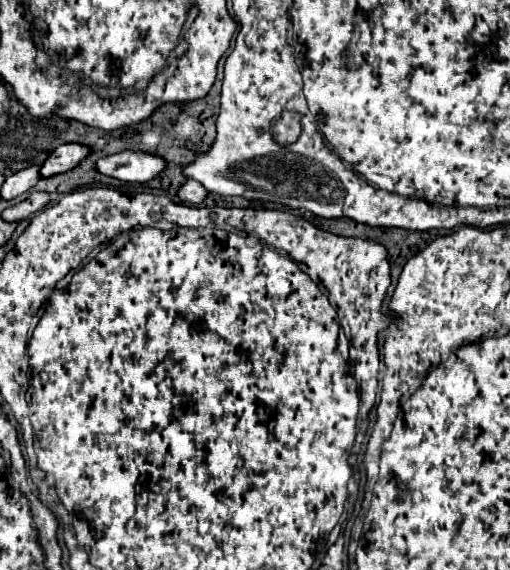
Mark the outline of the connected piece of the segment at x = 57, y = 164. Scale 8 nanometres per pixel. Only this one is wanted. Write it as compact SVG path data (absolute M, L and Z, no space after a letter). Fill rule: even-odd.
M80 143L62 145L48 155L48 159L44 161L44 165L40 169L40 175L52 177L52 175L58 175L58 173L66 173L66 171L74 169L88 155L92 155L92 149L88 145L80 145Z

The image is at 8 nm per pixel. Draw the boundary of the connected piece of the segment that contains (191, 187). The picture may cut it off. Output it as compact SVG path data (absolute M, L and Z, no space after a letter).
M188 179L188 181L184 183L184 187L178 189L178 197L180 197L182 201L190 203L190 205L200 205L200 203L208 197L208 191L206 191L204 187L200 187L198 181Z

